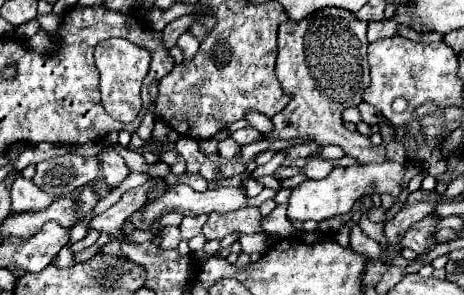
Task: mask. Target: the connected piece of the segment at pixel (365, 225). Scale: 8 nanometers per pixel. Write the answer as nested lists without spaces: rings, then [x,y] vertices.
[[[368,211],[364,212],[359,226],[362,231],[373,240],[377,241],[379,244],[388,244],[385,236],[384,236],[384,224],[383,223],[374,223],[368,219]]]

